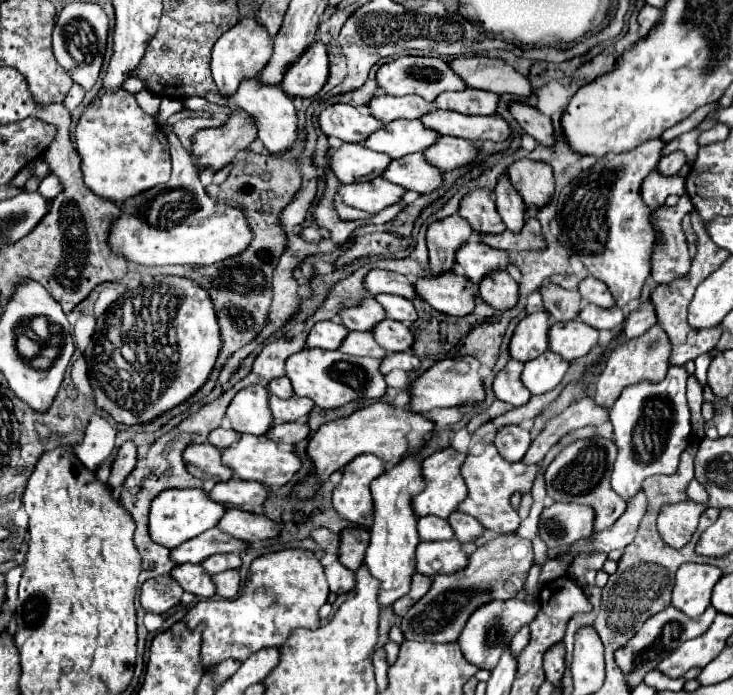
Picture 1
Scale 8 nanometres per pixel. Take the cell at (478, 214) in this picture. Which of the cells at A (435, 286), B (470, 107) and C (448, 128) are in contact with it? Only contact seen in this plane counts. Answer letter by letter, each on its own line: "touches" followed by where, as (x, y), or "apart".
A: apart
B: apart
C: apart

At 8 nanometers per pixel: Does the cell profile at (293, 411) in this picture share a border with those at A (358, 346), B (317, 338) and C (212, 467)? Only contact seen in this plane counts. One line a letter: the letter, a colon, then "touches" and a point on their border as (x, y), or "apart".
A: apart
B: apart
C: apart

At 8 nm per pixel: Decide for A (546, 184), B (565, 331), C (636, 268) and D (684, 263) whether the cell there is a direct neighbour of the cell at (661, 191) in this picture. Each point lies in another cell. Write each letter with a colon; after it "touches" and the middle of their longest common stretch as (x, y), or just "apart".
A: apart
B: apart
C: touches (640, 190)
D: touches (657, 207)

